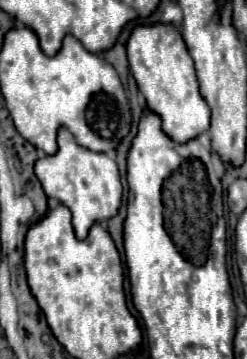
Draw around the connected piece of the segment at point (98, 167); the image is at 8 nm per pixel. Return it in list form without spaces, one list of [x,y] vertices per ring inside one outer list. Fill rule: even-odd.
[[[66,129],[58,133],[58,153],[48,155],[36,161],[36,177],[42,183],[42,189],[48,197],[58,199],[72,211],[72,225],[78,239],[86,239],[90,227],[94,223],[102,223],[112,219],[122,203],[122,183],[118,165],[110,155],[94,153],[80,147]]]

